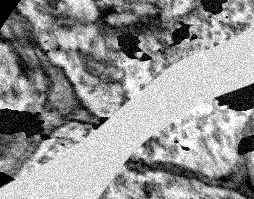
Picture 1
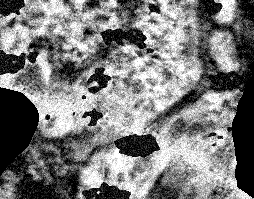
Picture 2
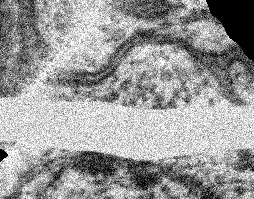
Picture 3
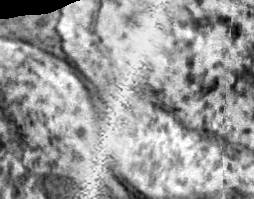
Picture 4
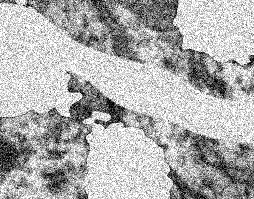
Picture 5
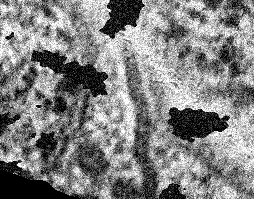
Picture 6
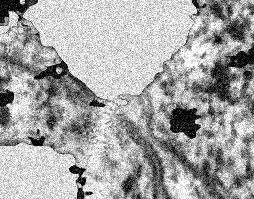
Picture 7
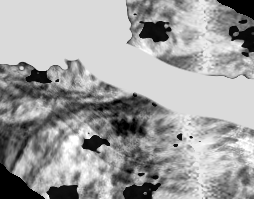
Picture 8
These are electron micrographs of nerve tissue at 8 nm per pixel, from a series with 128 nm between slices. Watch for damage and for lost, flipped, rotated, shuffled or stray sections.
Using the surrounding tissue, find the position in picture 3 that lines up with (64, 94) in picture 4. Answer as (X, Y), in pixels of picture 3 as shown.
(82, 67)

